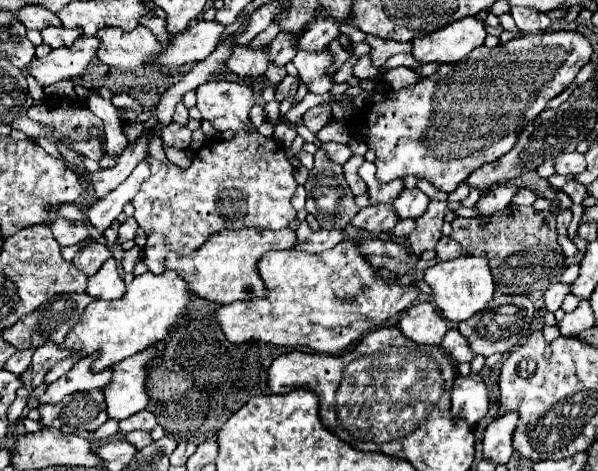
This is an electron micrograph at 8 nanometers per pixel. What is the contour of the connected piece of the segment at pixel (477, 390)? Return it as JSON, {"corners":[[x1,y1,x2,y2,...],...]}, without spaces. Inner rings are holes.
{"corners":[[457,375,451,393,451,413,455,419,465,419,473,427,487,415,489,405,489,391,479,375]]}

